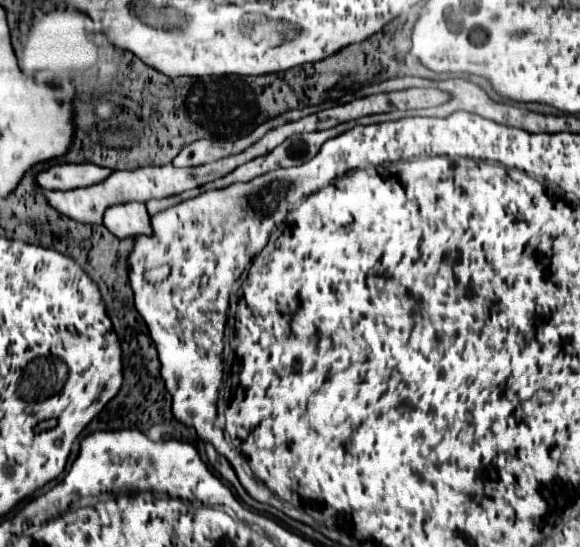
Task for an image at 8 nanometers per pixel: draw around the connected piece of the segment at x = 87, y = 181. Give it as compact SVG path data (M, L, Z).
M57 163L37 173L35 181L43 189L69 191L69 189L93 185L97 181L103 181L109 175L111 175L111 169L93 165L93 163Z

